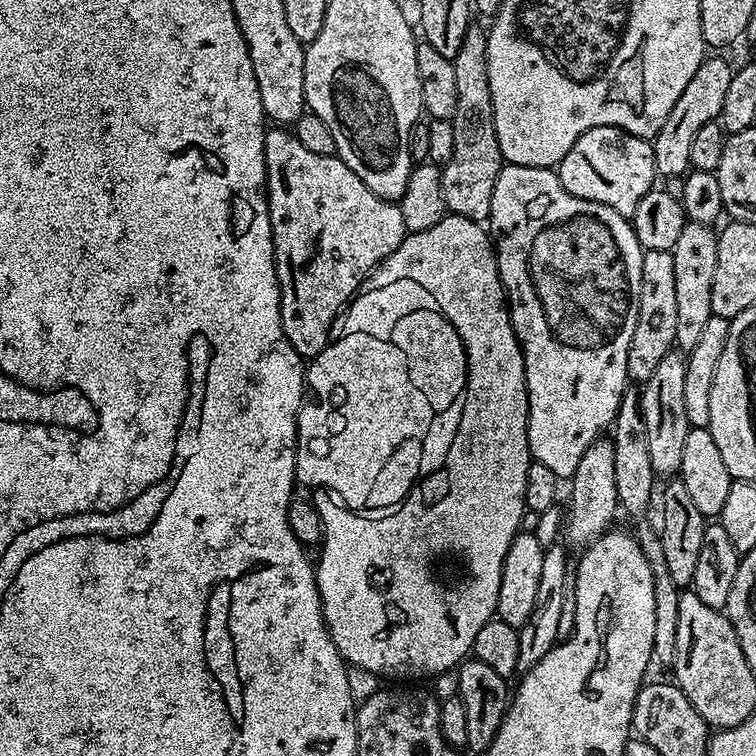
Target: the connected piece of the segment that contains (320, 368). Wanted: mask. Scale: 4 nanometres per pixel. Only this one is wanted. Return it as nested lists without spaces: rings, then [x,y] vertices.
[[[345,331],[342,336],[338,336],[317,356],[311,357],[306,368],[306,388],[310,393],[310,399],[301,407],[296,419],[296,479],[301,485],[305,484],[305,489],[308,490],[316,486],[331,486],[331,488],[344,488],[344,492],[348,492],[348,488],[356,488],[356,492],[360,492],[360,488],[364,488],[364,484],[372,484],[372,468],[380,468],[380,460],[384,460],[384,456],[388,456],[388,448],[392,448],[392,444],[400,444],[400,440],[406,436],[424,431],[425,425],[428,424],[429,410],[424,396],[421,396],[416,388],[412,388],[412,384],[408,382],[400,352],[391,348],[383,335],[352,334]]]

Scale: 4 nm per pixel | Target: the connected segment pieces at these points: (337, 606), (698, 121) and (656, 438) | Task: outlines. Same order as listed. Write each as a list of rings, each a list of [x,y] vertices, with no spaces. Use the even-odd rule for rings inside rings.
[[[445,214],[442,222],[438,226],[430,226],[430,230],[421,232],[409,232],[404,237],[402,246],[394,250],[396,256],[414,256],[414,258],[385,258],[364,281],[363,291],[378,289],[378,286],[390,284],[398,278],[418,278],[420,276],[420,266],[432,268],[432,276],[424,278],[422,282],[428,282],[428,288],[424,290],[427,296],[431,297],[432,307],[434,302],[440,306],[440,313],[454,326],[458,338],[462,338],[462,346],[465,354],[468,355],[471,363],[470,387],[468,392],[467,411],[465,413],[464,425],[461,427],[461,434],[456,440],[456,460],[464,460],[466,456],[466,486],[462,486],[462,476],[458,476],[458,488],[454,488],[454,500],[450,504],[438,504],[438,506],[424,505],[422,494],[413,494],[411,500],[404,504],[401,511],[394,516],[382,513],[377,520],[357,519],[356,515],[348,515],[348,512],[334,510],[333,500],[327,496],[322,489],[318,494],[311,494],[310,499],[313,506],[318,510],[322,518],[324,535],[322,543],[319,545],[320,561],[315,561],[316,585],[320,591],[320,605],[324,611],[324,624],[328,627],[330,638],[334,646],[340,652],[341,658],[351,667],[370,670],[377,678],[384,676],[397,676],[400,682],[416,682],[419,676],[435,678],[439,672],[445,672],[451,668],[456,668],[471,653],[474,646],[474,638],[478,638],[478,630],[486,626],[486,622],[496,616],[496,603],[498,602],[498,586],[502,586],[502,562],[506,558],[506,550],[510,550],[510,542],[514,542],[517,532],[520,531],[520,519],[525,512],[524,491],[526,490],[526,470],[530,463],[528,455],[528,387],[526,386],[526,374],[524,373],[524,352],[520,348],[520,340],[516,337],[516,331],[512,325],[512,318],[508,314],[508,301],[504,295],[504,284],[500,280],[500,271],[496,265],[496,253],[494,245],[486,231],[483,223]],[[420,254],[428,254],[428,260],[420,258]]]
[[[709,55],[690,78],[686,90],[682,90],[682,98],[674,102],[674,110],[662,122],[662,130],[651,141],[654,150],[654,162],[656,163],[656,175],[660,178],[669,176],[684,176],[692,168],[690,162],[690,145],[694,143],[694,137],[698,130],[706,126],[706,122],[716,120],[722,110],[722,102],[726,99],[726,90],[730,87],[730,78],[734,68],[723,60],[723,55]]]
[[[673,350],[658,362],[654,374],[643,381],[640,392],[640,409],[646,422],[646,443],[650,446],[650,466],[657,477],[672,478],[682,466],[682,453],[686,447],[686,434],[689,430],[686,418],[686,402],[682,399],[686,379],[686,356],[679,350]]]

